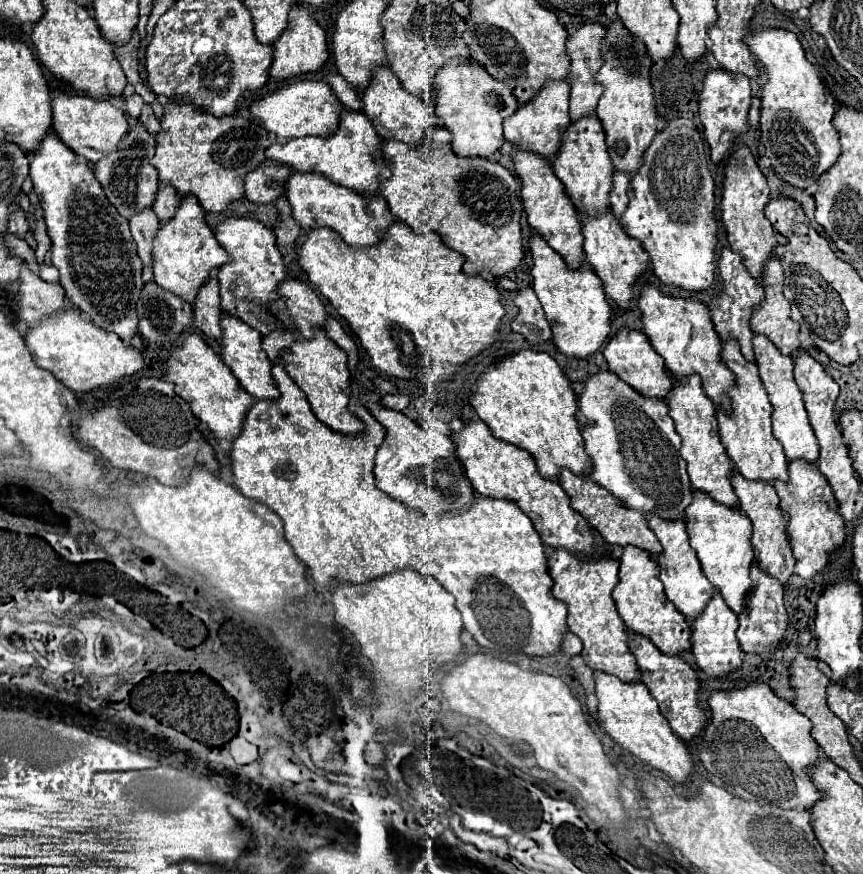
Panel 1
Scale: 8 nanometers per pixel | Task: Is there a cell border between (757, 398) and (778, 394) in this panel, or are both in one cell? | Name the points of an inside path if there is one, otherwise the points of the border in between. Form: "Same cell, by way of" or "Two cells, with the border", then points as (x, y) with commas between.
Two cells, with the border (756, 363), (759, 369), (759, 376), (774, 408), (772, 415), (773, 436), (781, 442), (788, 463)

